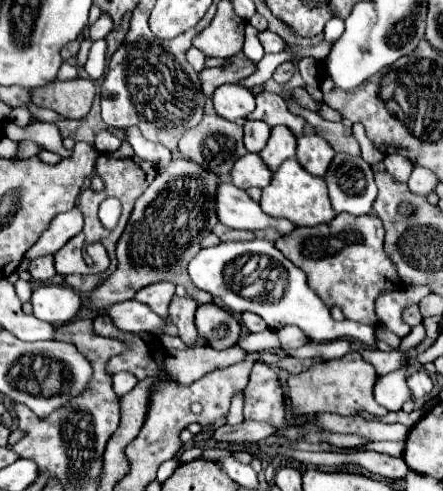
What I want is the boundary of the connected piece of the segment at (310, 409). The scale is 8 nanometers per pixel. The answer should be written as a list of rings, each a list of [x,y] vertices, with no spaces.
[[[350,351],[340,359],[314,363],[308,371],[298,377],[288,377],[288,399],[290,407],[298,415],[316,415],[316,413],[338,413],[352,415],[358,409],[364,409],[374,415],[388,415],[388,409],[380,407],[374,401],[372,387],[376,383],[376,371],[370,363],[366,363],[358,351]]]

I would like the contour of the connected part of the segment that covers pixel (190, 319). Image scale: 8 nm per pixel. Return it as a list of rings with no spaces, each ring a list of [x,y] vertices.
[[[186,295],[186,297],[174,297],[170,303],[170,319],[172,323],[178,327],[178,335],[184,343],[192,345],[198,337],[196,325],[194,325],[194,311],[196,311],[198,303]]]

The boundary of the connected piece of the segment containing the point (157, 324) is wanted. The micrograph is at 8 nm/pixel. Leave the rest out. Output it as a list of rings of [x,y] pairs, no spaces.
[[[124,301],[124,305],[112,305],[108,307],[108,317],[112,317],[114,325],[120,327],[122,331],[132,331],[132,333],[154,333],[154,335],[162,335],[162,329],[170,323],[170,319],[160,319],[154,315],[154,311],[136,301]]]

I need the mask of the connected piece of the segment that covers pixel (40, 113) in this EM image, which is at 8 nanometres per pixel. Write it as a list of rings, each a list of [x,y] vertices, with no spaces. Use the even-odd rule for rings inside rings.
[[[30,103],[30,111],[32,111],[32,117],[38,117],[38,121],[57,122],[59,120],[65,120],[64,117],[61,117],[56,112],[50,109],[40,109],[34,103]]]

